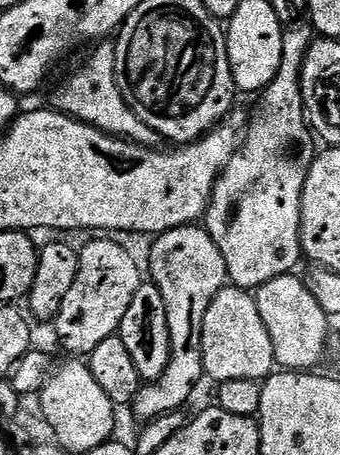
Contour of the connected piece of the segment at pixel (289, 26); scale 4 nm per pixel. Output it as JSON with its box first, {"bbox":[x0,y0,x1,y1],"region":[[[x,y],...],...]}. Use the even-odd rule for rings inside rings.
{"bbox":[205,21,317,292],"region":[[[310,21],[286,23],[281,68],[262,91],[259,111],[253,114],[241,145],[211,189],[205,229],[213,244],[221,248],[228,279],[248,292],[277,276],[292,273],[303,258],[301,200],[307,170],[317,153],[317,138],[307,121],[299,81],[303,55],[316,37]]]}

